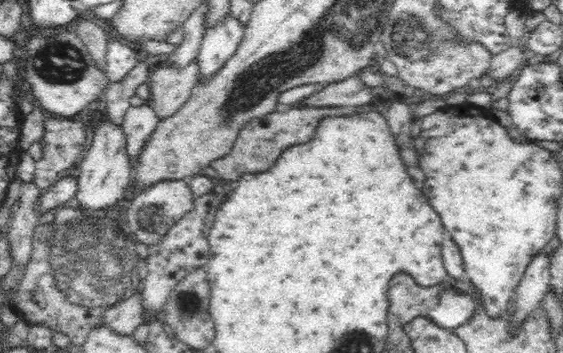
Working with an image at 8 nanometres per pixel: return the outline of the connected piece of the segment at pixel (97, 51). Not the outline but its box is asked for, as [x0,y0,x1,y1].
[71,18,109,71]

